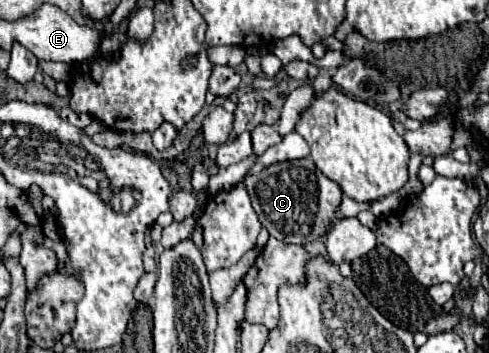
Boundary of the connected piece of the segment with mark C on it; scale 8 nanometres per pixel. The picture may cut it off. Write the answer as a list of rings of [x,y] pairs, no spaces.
[[[301,158],[293,162],[279,162],[277,166],[265,168],[261,174],[247,176],[243,180],[253,208],[261,224],[269,234],[281,242],[289,244],[309,244],[317,242],[331,230],[335,222],[337,206],[341,204],[341,188],[329,180],[311,158]]]

